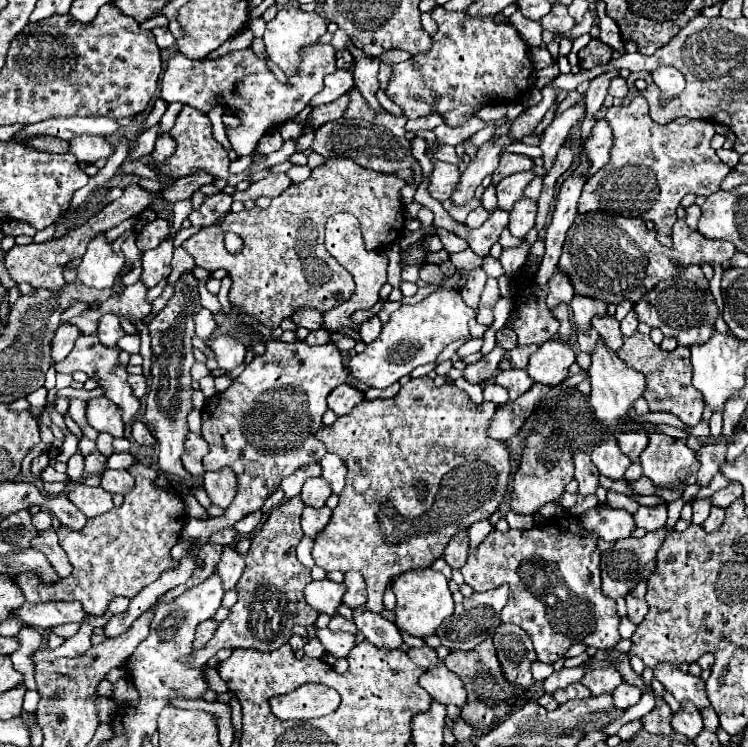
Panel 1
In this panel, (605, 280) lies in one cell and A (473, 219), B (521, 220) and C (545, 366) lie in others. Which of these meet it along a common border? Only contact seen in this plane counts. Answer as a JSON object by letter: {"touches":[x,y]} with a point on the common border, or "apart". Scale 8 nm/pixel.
{"A":"apart","B":"apart","C":"apart"}

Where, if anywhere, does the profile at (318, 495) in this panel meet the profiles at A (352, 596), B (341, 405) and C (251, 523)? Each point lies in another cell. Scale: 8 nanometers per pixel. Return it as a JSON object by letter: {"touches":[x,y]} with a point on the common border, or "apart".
{"A":"apart","B":"apart","C":"apart"}

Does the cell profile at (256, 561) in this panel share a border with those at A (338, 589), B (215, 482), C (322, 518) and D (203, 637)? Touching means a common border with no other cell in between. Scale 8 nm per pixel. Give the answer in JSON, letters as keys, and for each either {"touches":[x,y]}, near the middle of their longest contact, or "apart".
{"A":{"touches":[305,599]},"B":"apart","C":{"touches":[300,522]},"D":{"touches":[209,639]}}

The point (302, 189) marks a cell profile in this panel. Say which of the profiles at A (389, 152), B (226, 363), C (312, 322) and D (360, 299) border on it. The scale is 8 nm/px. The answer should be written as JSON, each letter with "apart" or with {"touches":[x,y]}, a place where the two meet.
{"A":{"touches":[360,164]},"B":{"touches":[225,333]},"C":{"touches":[308,307]},"D":{"touches":[337,259]}}

